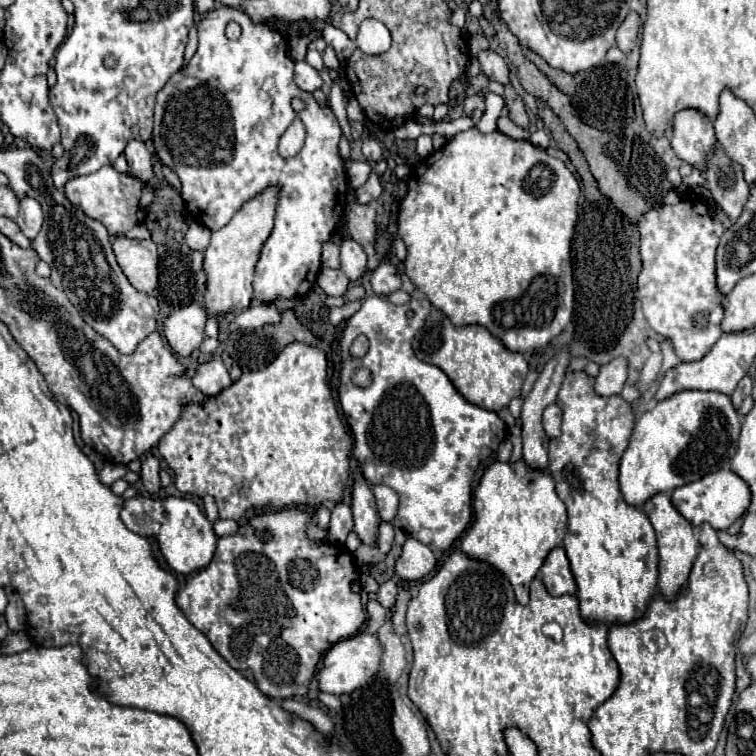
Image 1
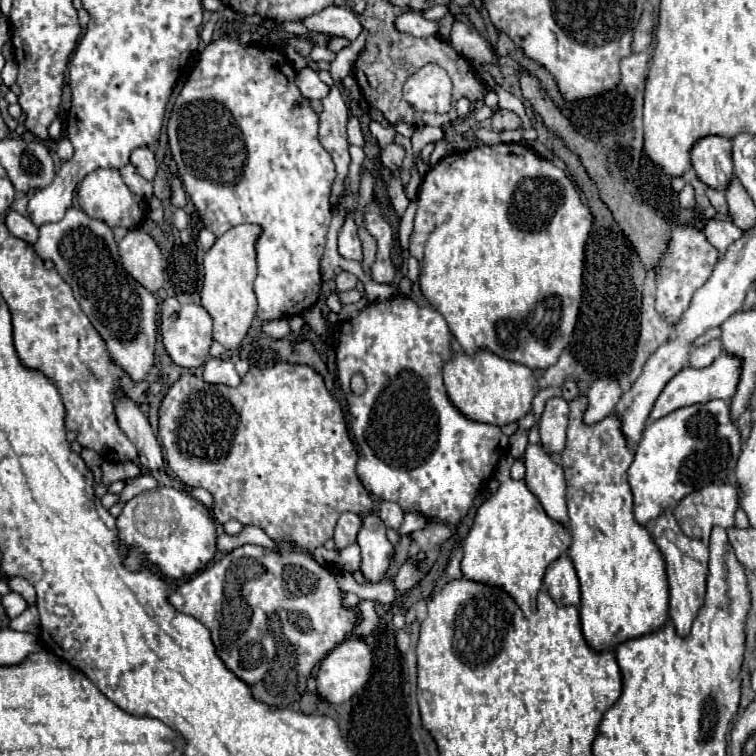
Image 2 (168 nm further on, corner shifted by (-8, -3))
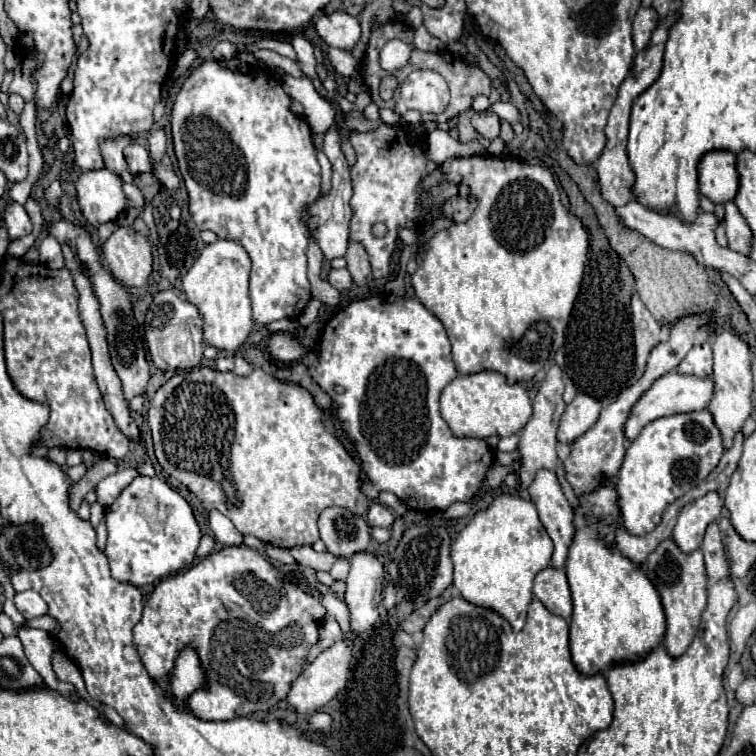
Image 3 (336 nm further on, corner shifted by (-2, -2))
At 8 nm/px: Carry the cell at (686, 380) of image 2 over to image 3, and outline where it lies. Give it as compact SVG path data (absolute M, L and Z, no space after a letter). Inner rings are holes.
M671 371L663 377L659 377L645 393L643 397L635 403L635 407L631 409L629 421L625 423L625 437L629 441L633 441L641 429L659 419L659 417L667 417L667 415L675 415L675 413L691 413L691 411L701 411L705 409L713 399L713 377L695 377L695 375L683 375L679 371Z

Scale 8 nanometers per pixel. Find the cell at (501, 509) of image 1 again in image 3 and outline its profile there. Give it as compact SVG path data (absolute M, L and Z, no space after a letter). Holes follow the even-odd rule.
M501 493L485 509L477 511L453 541L453 585L467 601L497 609L519 631L533 599L533 579L541 569L549 567L551 553L553 541L537 517L535 505L517 493Z

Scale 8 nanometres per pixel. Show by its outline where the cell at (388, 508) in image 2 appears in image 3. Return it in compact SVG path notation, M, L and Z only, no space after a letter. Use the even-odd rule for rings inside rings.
M373 503L369 507L369 513L367 513L367 521L371 527L391 527L393 521L395 521L395 515L391 513L389 507L381 505L381 503Z

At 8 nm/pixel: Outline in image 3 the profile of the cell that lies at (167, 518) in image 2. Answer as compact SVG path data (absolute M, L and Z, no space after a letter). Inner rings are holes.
M143 475L133 479L133 483L127 485L107 509L107 531L109 537L105 555L109 559L113 577L137 587L151 585L189 569L201 541L201 529L189 503L177 491L173 491L165 479Z

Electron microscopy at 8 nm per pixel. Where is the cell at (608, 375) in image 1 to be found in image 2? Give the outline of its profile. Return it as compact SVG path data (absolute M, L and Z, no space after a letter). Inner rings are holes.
M601 378L591 384L587 392L587 410L583 414L585 424L597 424L609 414L613 414L615 404L621 398L621 386L613 378Z

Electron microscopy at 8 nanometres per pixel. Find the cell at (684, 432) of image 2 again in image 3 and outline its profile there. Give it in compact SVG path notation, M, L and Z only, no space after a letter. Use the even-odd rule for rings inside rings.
M707 409L693 413L677 413L649 423L633 443L629 443L625 461L617 473L617 493L623 525L633 535L653 531L663 511L689 489L701 483L723 455L723 439L713 415Z

